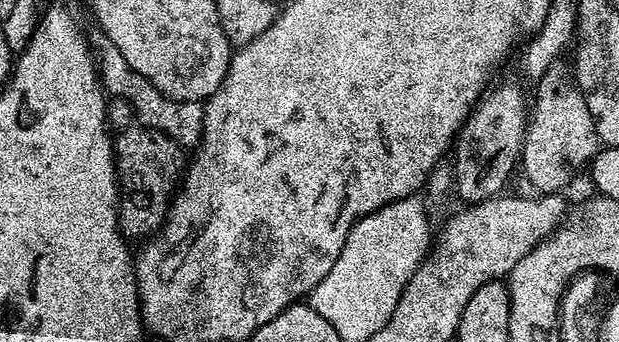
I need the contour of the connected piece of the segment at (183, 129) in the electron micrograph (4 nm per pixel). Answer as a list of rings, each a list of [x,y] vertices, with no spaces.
[[[101,36],[98,39],[95,50],[99,55],[99,77],[102,87],[112,97],[122,97],[123,100],[129,101],[140,125],[171,136],[182,148],[195,148],[201,142],[201,129],[205,119],[202,103],[177,102],[174,98],[168,98],[163,92],[159,92],[159,88],[155,88],[155,84],[151,84],[151,80],[139,76],[129,67],[127,60],[123,60],[123,52],[119,52],[119,48],[115,48],[115,44],[111,44],[109,38]]]

